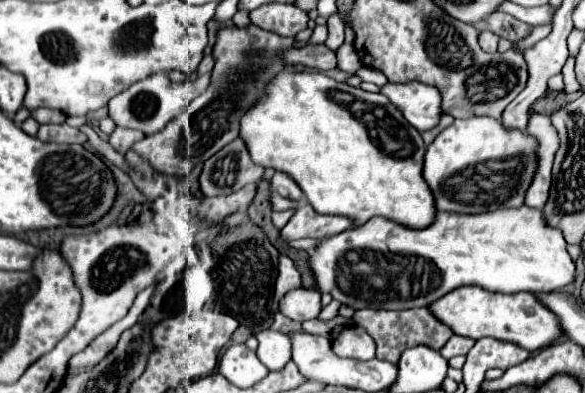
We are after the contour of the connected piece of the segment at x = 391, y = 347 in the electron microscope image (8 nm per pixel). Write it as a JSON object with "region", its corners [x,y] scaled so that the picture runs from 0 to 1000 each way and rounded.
{"region":[[[725,781],[725,786],[694,786],[694,791],[615,786],[615,791],[605,796],[605,822],[622,832],[626,847],[632,847],[632,858],[639,863],[643,908],[656,913],[656,919],[667,919],[667,924],[680,924],[684,898],[697,883],[708,883],[708,878],[732,878],[732,883],[752,893],[759,883],[759,873],[773,858],[773,842],[766,837],[766,827],[749,817],[732,781]]]}

